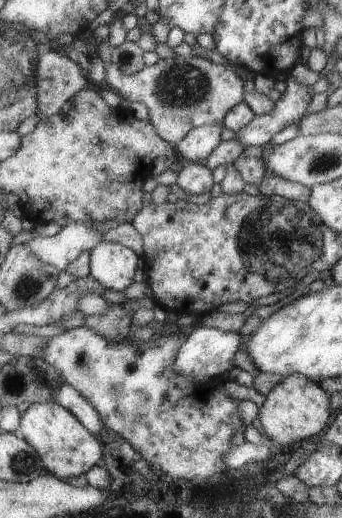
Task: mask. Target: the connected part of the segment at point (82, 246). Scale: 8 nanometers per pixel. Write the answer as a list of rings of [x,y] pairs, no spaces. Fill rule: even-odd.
[[[75,222],[61,228],[53,237],[31,238],[24,246],[41,263],[54,267],[59,273],[64,271],[81,252],[90,252],[100,243],[103,233],[95,232],[87,223]]]

